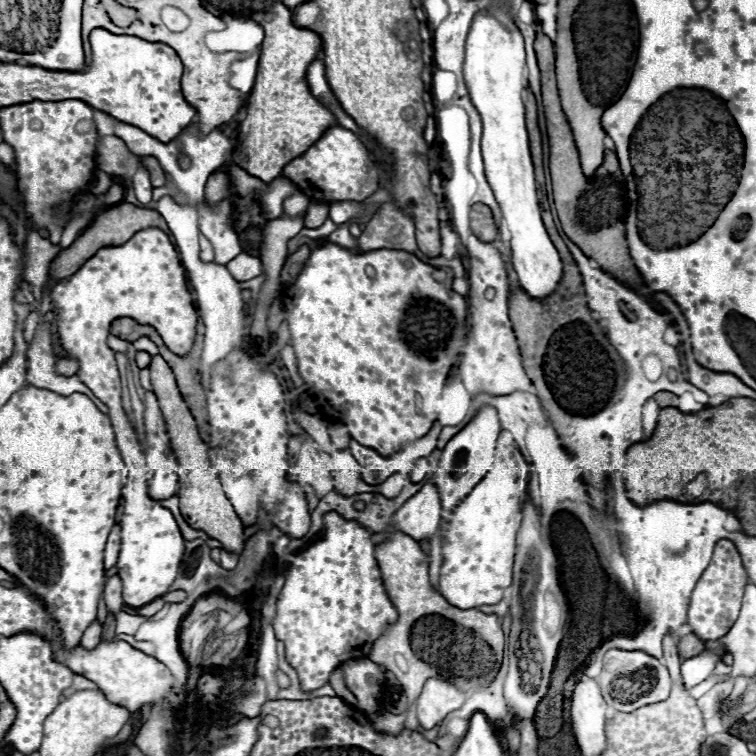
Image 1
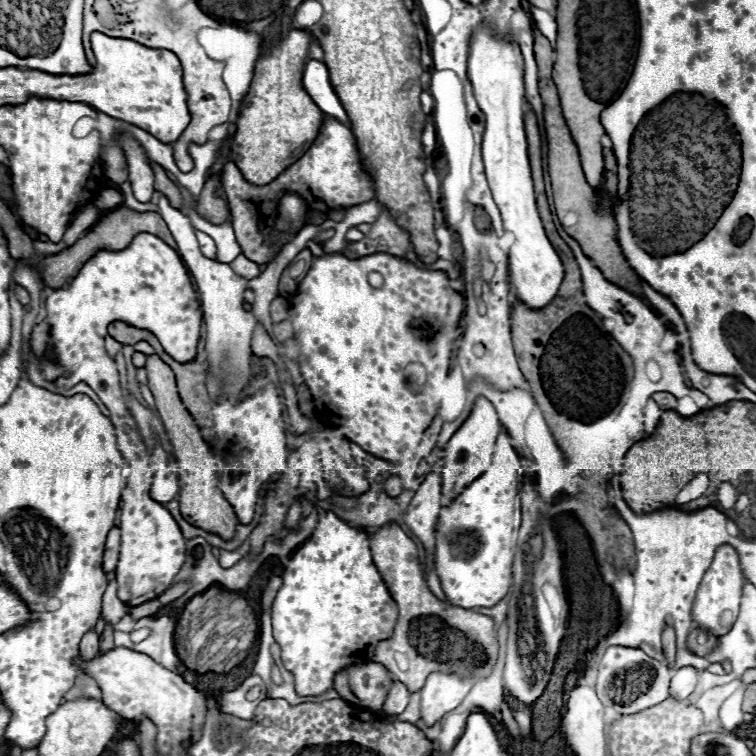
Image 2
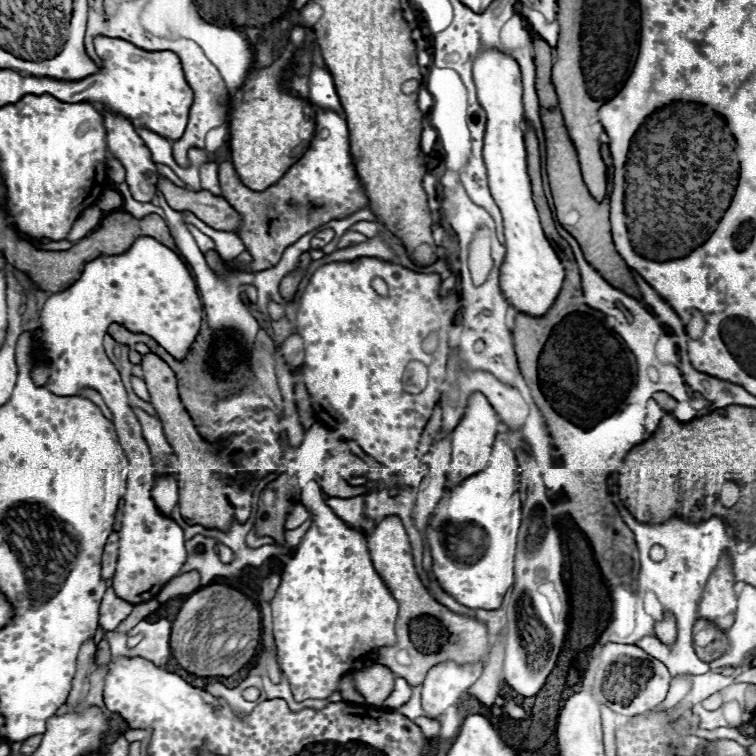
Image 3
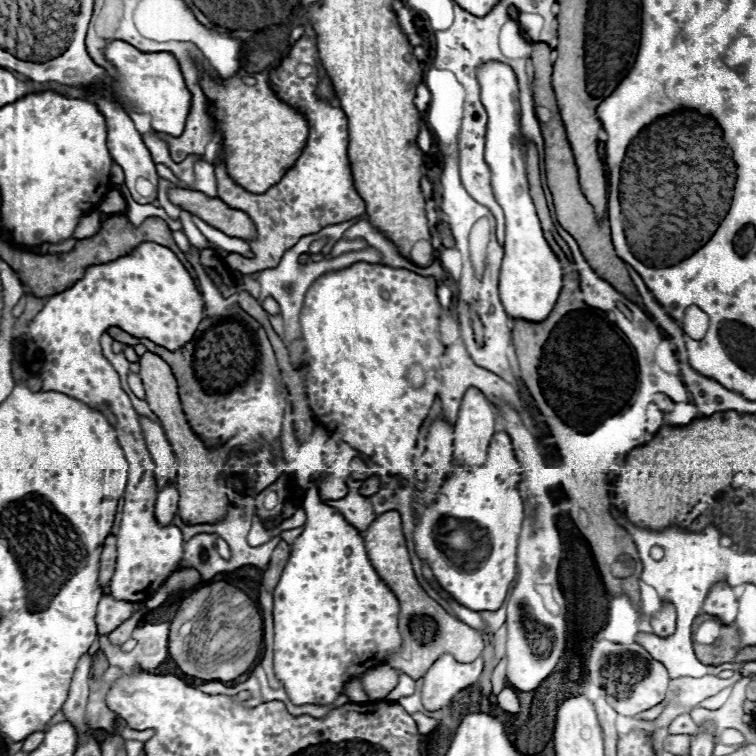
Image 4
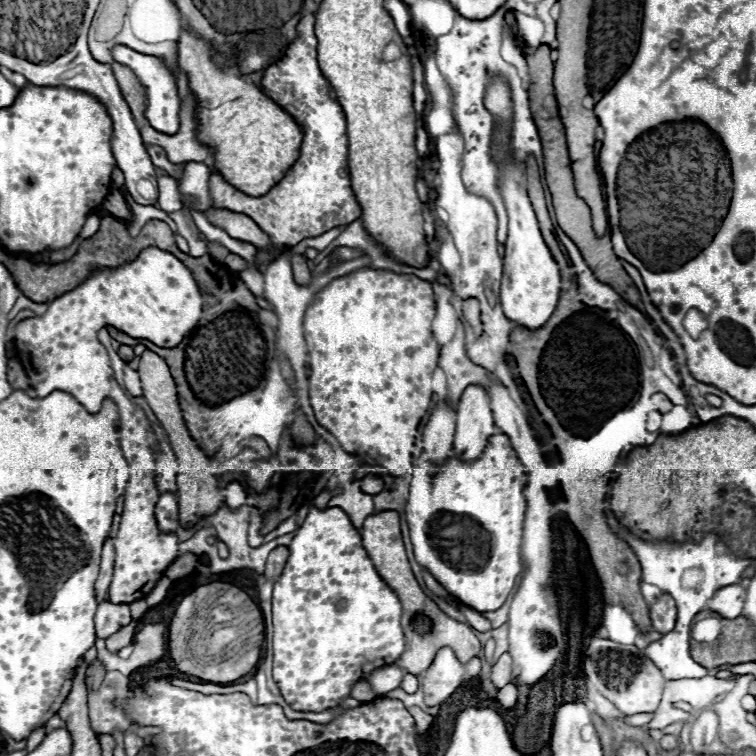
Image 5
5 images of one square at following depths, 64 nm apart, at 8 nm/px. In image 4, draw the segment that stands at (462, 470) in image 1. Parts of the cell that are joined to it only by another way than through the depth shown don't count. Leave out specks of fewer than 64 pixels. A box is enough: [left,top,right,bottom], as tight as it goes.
[454,390,496,468]

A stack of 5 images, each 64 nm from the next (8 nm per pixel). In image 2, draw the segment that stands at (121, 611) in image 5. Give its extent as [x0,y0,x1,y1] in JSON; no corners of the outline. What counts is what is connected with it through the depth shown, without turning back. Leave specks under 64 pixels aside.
[102,580,128,624]

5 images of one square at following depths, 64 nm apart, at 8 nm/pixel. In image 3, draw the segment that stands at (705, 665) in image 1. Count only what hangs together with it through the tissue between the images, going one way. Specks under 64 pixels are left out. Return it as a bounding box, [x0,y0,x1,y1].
[660,674,692,708]

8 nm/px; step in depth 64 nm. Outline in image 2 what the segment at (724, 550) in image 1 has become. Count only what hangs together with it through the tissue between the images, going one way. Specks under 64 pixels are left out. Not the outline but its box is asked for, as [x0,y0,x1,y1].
[692,544,746,636]

